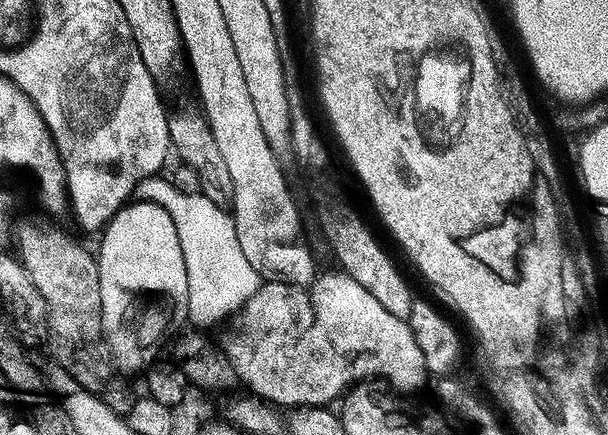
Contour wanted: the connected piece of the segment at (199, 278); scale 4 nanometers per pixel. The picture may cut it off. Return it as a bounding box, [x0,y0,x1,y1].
[135,175,262,328]

